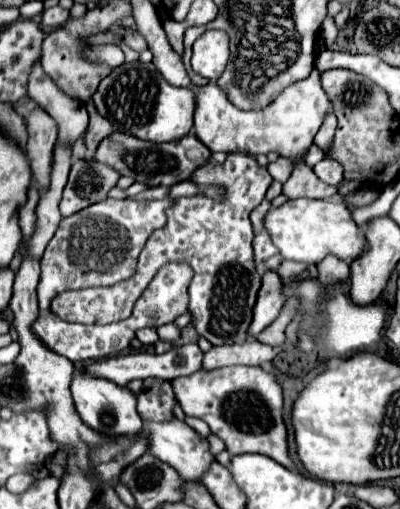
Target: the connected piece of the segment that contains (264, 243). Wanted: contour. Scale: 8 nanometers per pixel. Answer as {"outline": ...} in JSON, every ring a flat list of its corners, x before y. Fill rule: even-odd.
{"outline":[[264,230,260,234,256,234,256,238,254,238,254,262,256,262,256,266,260,266,264,260,274,256,276,252,278,252,278,248,270,242,270,236]]}

